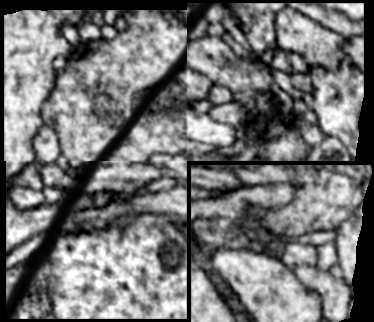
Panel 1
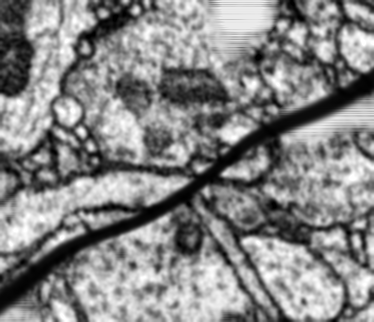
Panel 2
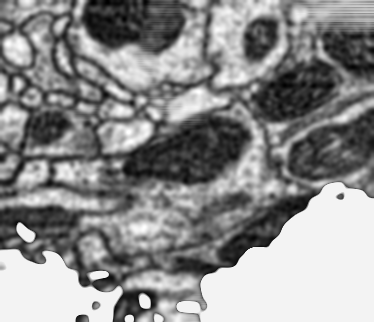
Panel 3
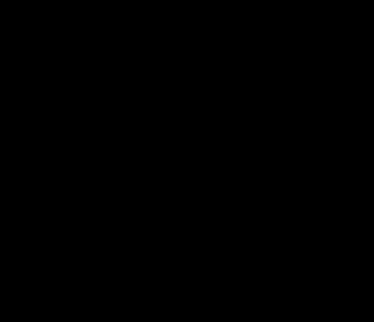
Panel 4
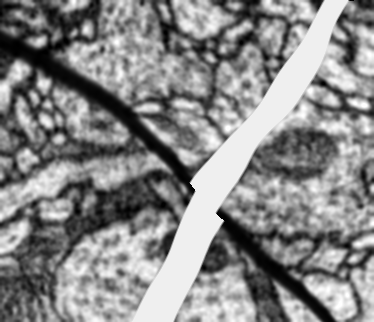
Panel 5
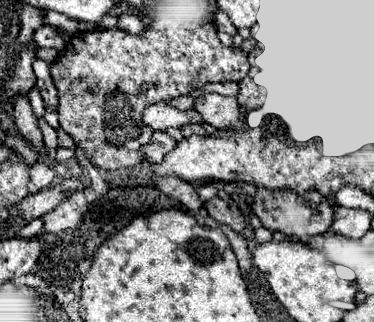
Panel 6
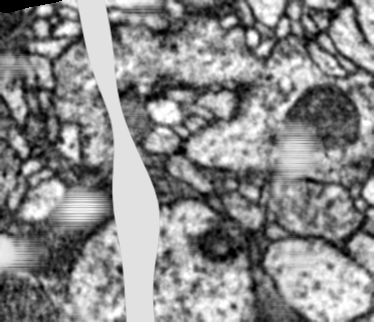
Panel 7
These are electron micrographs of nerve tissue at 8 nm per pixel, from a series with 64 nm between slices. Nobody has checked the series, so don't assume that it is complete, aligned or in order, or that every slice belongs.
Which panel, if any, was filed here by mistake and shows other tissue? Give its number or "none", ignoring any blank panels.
3

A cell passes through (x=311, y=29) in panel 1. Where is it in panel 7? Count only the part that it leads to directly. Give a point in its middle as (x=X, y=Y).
(x=346, y=35)

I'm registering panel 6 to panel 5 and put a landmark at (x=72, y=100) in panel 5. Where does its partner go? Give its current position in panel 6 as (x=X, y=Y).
(x=86, y=121)

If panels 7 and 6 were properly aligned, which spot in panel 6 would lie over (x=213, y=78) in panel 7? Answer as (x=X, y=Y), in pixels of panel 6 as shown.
(x=195, y=83)

